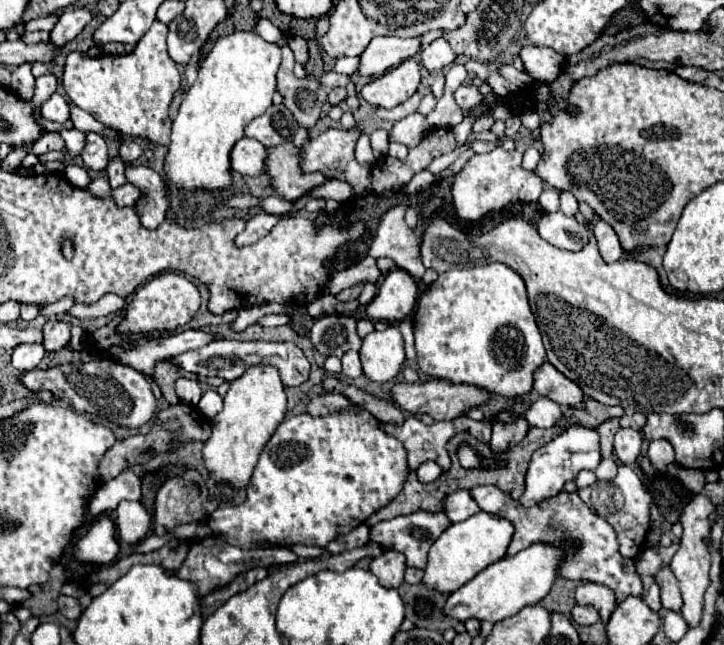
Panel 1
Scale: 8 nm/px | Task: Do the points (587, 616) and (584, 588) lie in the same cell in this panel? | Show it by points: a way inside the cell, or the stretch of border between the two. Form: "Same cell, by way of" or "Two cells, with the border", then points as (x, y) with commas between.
Two cells, with the border (576, 604), (582, 606), (595, 607), (595, 609), (600, 613), (602, 621)

